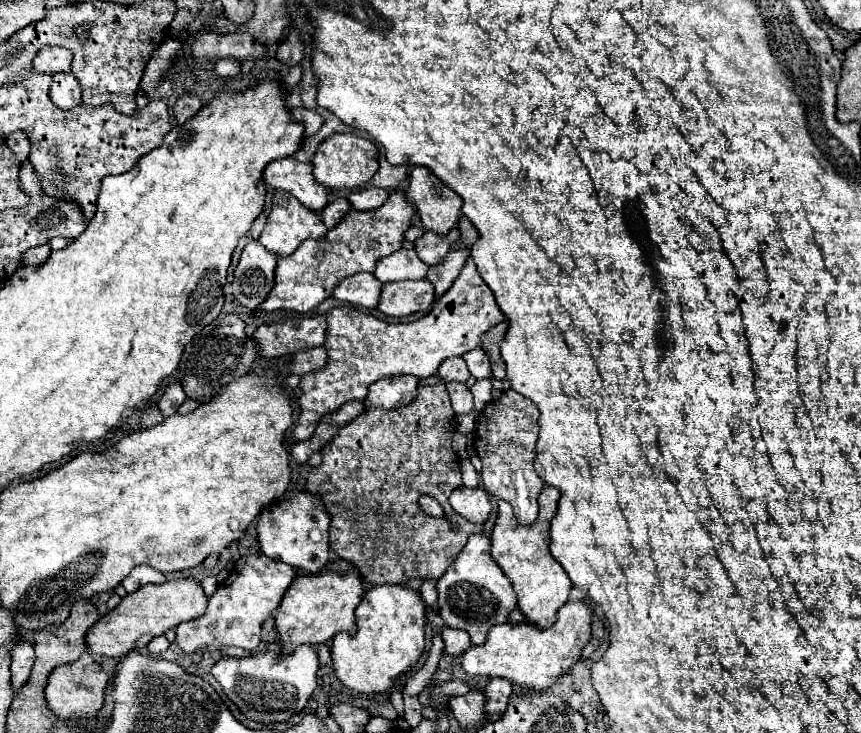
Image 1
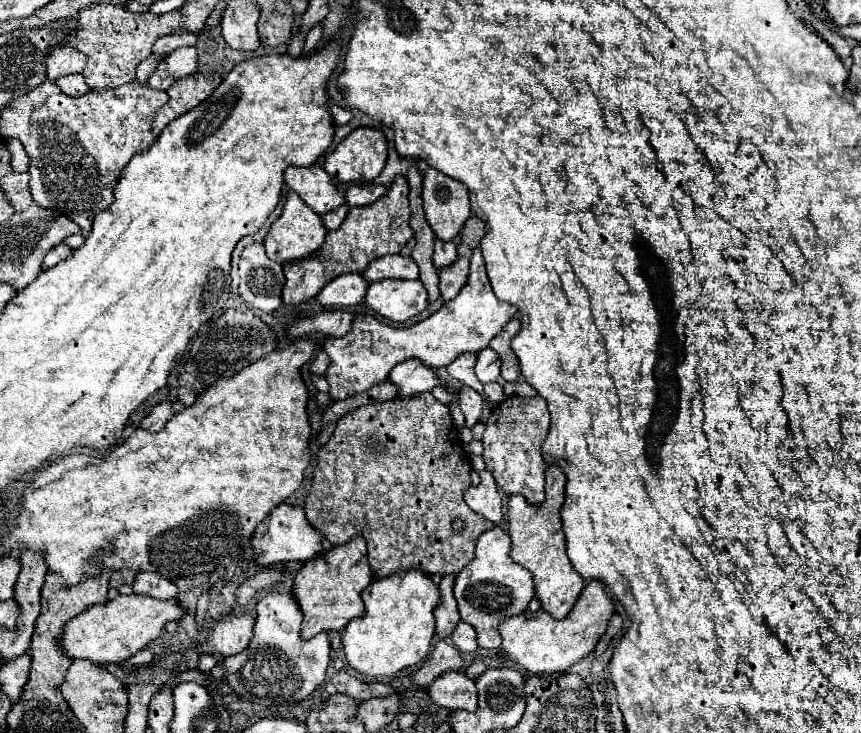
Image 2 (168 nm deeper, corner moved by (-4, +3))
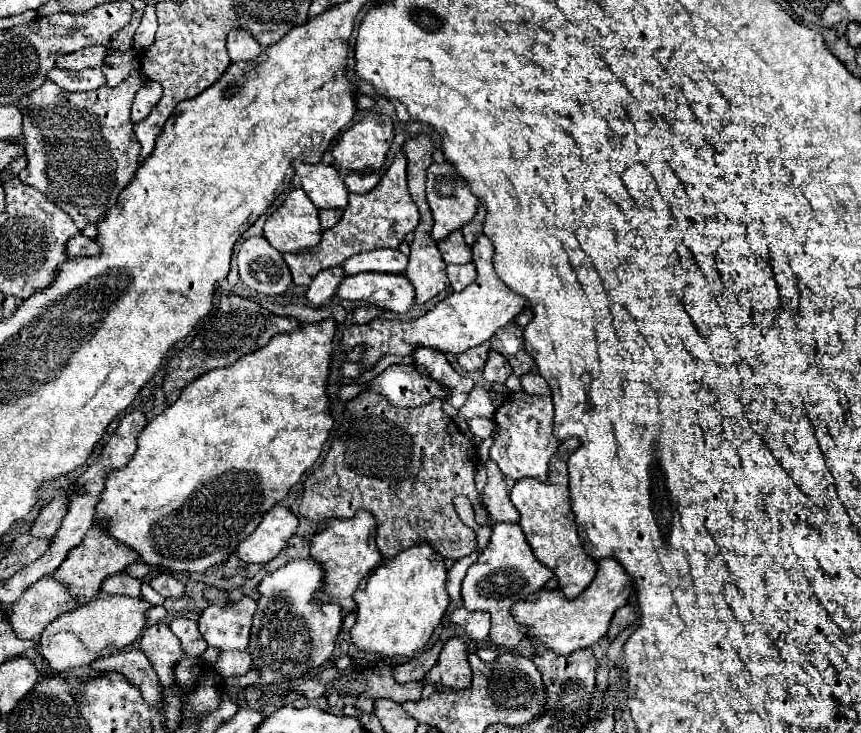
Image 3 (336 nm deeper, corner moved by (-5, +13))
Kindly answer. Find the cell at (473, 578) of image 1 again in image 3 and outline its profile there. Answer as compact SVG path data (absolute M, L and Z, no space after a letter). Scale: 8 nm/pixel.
M507 522L493 524L489 544L483 548L477 562L467 570L467 576L463 580L461 588L463 606L471 612L477 610L489 612L491 614L489 638L497 646L517 648L517 644L523 640L523 630L513 622L509 608L517 600L525 600L527 594L535 594L537 590L541 590L549 578L553 578L553 572L533 556L519 524L507 524Z

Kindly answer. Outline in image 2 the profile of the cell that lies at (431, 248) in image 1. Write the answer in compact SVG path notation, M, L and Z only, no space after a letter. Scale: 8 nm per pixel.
M458 238L450 240L450 242L442 242L442 240L434 240L434 266L436 268L446 268L450 264L454 264L458 260L456 254L456 246L458 246Z

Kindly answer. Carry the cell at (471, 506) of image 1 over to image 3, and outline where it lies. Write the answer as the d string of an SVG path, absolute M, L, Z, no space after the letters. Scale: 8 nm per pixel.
M491 460L485 462L485 468L487 468L487 484L485 484L481 502L487 508L491 520L493 522L517 522L519 512L507 496L507 488L505 488L501 470Z

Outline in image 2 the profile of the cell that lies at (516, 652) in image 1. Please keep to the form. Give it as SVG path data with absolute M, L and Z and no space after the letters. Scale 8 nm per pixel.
M592 580L582 590L570 614L562 620L548 616L548 612L544 612L542 608L534 614L524 612L524 614L510 616L508 620L504 620L500 624L500 636L502 636L500 652L532 674L564 672L596 648L596 642L600 640L600 636L604 636L612 614L614 614L612 596L606 592L600 580Z

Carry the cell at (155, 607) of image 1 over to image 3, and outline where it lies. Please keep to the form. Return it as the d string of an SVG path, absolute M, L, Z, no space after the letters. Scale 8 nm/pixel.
M101 594L89 604L83 604L73 612L65 612L59 618L55 618L51 624L47 624L45 630L41 632L39 654L49 664L49 668L57 674L65 674L69 668L89 666L97 658L111 656L123 650L125 646L133 644L145 628L145 622L147 622L145 612L149 608L151 604L145 602L143 598Z

